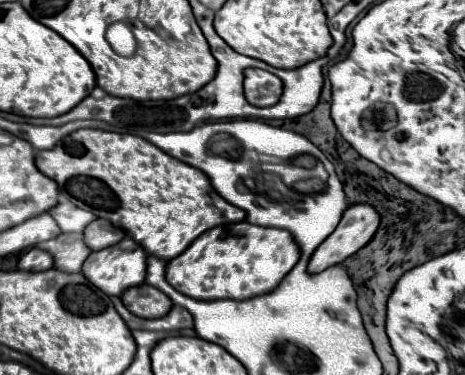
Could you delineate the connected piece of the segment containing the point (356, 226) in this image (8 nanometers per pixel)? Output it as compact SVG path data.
M351 205L337 229L315 249L307 271L321 273L327 267L343 263L349 255L357 253L371 241L377 231L377 223L377 211L373 211L369 205Z

